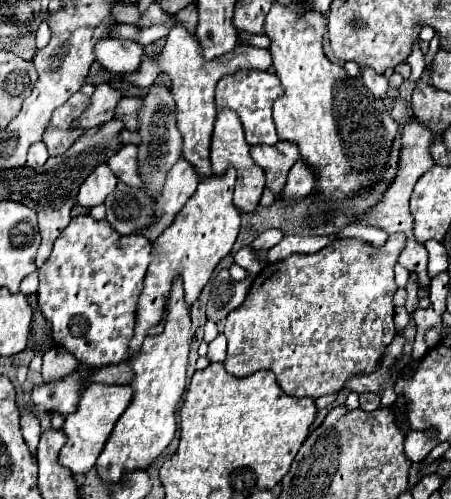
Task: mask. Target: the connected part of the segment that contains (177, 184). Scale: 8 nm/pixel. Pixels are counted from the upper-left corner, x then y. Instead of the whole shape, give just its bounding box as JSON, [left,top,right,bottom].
[136,158,200,242]

